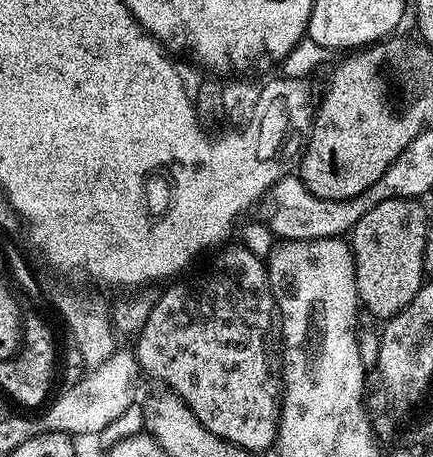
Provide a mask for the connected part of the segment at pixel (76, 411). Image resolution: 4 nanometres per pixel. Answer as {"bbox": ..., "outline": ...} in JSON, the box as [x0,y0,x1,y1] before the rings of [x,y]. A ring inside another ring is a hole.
{"bbox":[44,350,140,437],"outline":[[[117,350],[117,353],[106,359],[105,363],[93,366],[89,373],[87,378],[76,382],[56,401],[54,399],[51,402],[52,407],[45,410],[44,423],[49,433],[66,433],[71,437],[103,434],[135,402],[134,379],[137,374],[139,375],[140,368],[129,350]]]}

